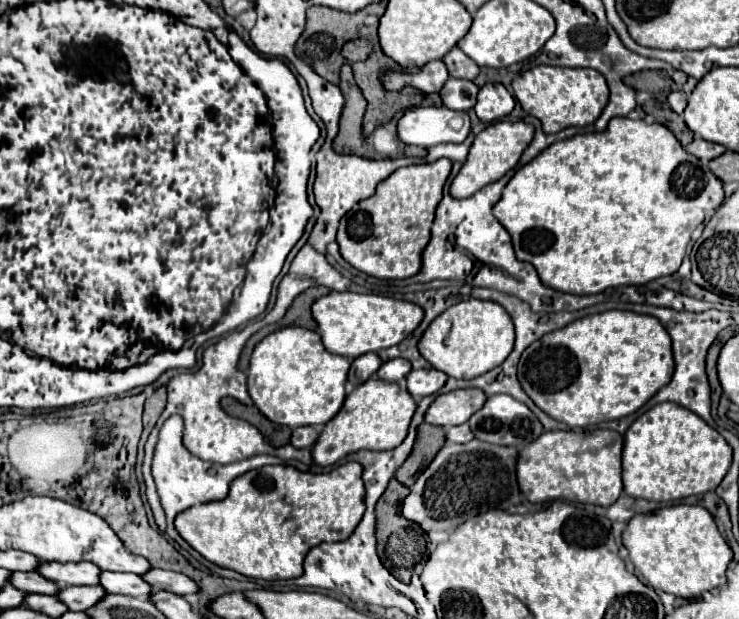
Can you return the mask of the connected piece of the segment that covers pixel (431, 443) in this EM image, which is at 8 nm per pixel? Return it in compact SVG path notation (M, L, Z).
M423 422L417 428L417 440L415 440L415 448L413 448L411 456L397 470L397 480L403 482L405 486L411 486L415 482L417 474L423 472L431 464L431 460L437 456L439 448L445 446L445 442L447 442L445 430L441 426Z

